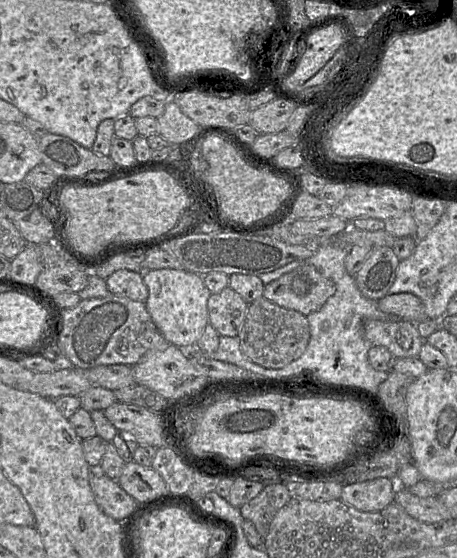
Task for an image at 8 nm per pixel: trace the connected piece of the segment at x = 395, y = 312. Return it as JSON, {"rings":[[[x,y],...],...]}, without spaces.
{"rings":[[[408,292],[387,294],[385,297],[378,300],[378,308],[382,312],[390,315],[392,318],[400,318],[413,323],[417,323],[423,319],[429,319],[425,317],[425,306],[421,299],[418,296]]]}

